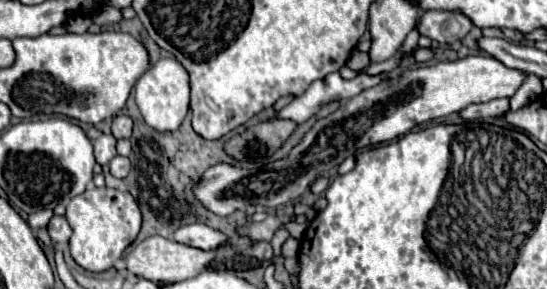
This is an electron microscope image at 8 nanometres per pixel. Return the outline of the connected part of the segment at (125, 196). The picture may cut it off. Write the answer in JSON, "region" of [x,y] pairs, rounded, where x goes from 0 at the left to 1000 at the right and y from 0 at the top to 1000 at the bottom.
{"region":[[[168,651],[139,678],[121,713],[121,754],[132,782],[128,879],[154,934],[165,941],[201,934],[223,893],[227,865],[249,830],[260,782],[260,740],[245,678],[208,651]]]}

